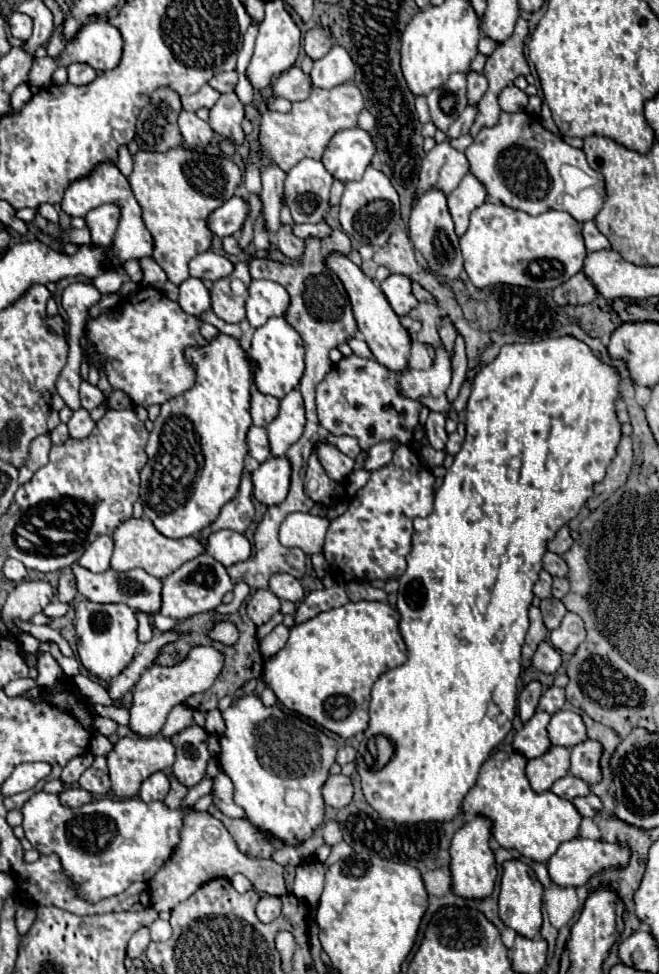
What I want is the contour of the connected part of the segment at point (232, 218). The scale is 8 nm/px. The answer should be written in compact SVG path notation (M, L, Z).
M232 196L228 202L224 202L208 216L208 230L220 238L232 236L240 232L246 216L248 216L248 202L244 198Z

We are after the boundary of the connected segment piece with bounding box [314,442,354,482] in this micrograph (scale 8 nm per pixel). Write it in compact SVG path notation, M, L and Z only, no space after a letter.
M326 442L316 444L316 454L326 470L326 474L336 480L336 482L344 482L348 478L348 474L354 470L354 460L348 458L346 454L342 454L336 446L330 446Z

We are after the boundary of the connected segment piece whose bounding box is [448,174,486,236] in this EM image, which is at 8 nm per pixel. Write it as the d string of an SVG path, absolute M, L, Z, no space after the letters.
M466 174L462 182L448 194L448 210L454 220L456 236L462 236L466 232L472 210L484 202L486 202L486 188L476 180L476 176Z

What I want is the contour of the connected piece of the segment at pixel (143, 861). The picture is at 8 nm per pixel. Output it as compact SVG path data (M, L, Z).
M36 792L22 806L22 828L38 854L60 856L60 866L76 896L92 904L124 892L136 880L150 882L180 842L184 814L182 806L170 810L164 802L146 804L140 798L102 798L80 808L68 808L60 804L58 794Z

